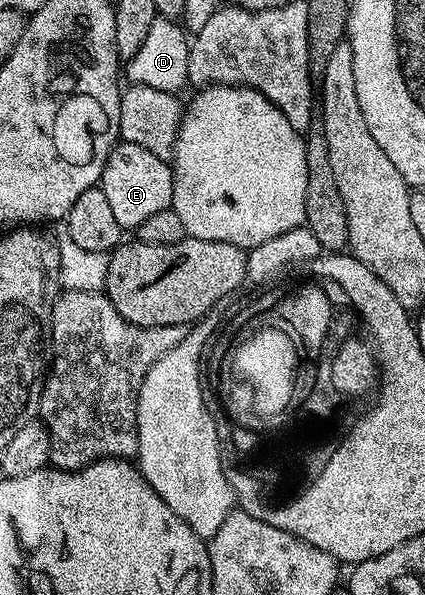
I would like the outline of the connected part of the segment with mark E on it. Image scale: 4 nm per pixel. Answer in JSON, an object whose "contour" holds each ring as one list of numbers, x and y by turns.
{"contour":[[117,142,108,155,98,186,106,193,106,201,122,229,135,229,154,213,162,213,172,206,174,181,169,160,159,159,150,149,142,149,142,145]]}

